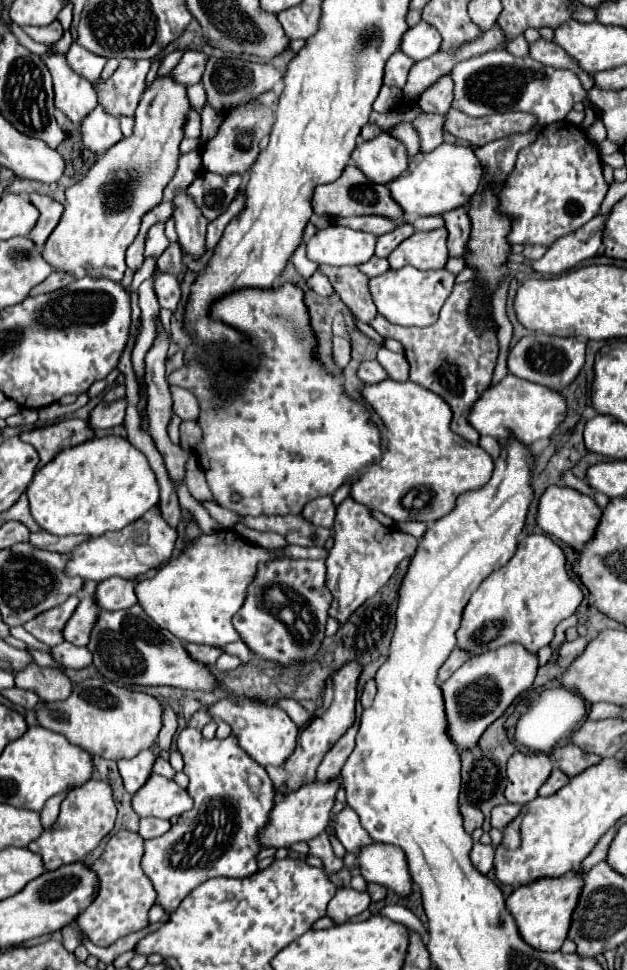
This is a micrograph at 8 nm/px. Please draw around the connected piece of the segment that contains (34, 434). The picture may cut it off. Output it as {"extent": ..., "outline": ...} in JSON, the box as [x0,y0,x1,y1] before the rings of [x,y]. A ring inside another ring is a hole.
{"extent":[20,420,94,470],"outline":[[[62,420],[58,424],[46,426],[46,428],[22,432],[20,440],[28,442],[36,448],[36,452],[40,456],[40,464],[36,466],[36,470],[40,470],[58,452],[72,446],[72,436],[74,436],[74,446],[76,446],[76,444],[82,444],[82,442],[94,438],[94,430],[84,420]]]}

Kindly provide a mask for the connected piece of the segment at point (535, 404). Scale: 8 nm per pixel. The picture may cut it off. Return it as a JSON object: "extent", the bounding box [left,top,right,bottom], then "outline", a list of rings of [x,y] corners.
{"extent":[468,374,568,444],"outline":[[[506,374],[496,386],[482,392],[478,402],[474,404],[468,422],[480,432],[494,438],[506,438],[510,432],[526,442],[534,444],[536,440],[548,440],[554,430],[564,422],[564,416],[568,412],[566,400],[560,392],[552,392],[550,388],[544,388],[542,384],[534,384],[522,378],[516,378],[512,374]]]}

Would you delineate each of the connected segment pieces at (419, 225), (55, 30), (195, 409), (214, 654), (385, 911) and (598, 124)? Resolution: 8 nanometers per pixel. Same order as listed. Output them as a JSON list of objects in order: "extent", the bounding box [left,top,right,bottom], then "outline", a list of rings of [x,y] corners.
[{"extent":[414,216,444,230],"outline":[[[424,216],[424,218],[414,218],[414,228],[416,230],[434,230],[444,226],[444,218],[442,216]]]},{"extent":[24,20,64,44],"outline":[[[54,20],[52,24],[48,26],[24,26],[24,32],[34,40],[34,42],[40,42],[40,44],[54,44],[62,38],[64,34],[64,28],[60,26],[58,20]]]},{"extent":[170,386,200,421],"outline":[[[170,386],[173,409],[183,421],[196,420],[200,412],[196,397],[189,391],[178,386]]]},{"extent":[186,644,224,664],"outline":[[[186,644],[186,650],[190,652],[192,658],[196,658],[198,662],[204,662],[204,664],[214,664],[220,654],[224,652],[222,648],[214,648],[214,646],[206,646],[206,644]]]},{"extent":[380,904,426,940],"outline":[[[399,904],[385,905],[381,909],[380,914],[394,920],[395,922],[406,924],[410,930],[416,930],[416,932],[418,932],[418,934],[422,934],[422,938],[426,940],[426,928],[422,926],[422,922],[414,920],[414,914],[412,914],[408,908]]]},{"extent":[587,119,606,143],"outline":[[[598,119],[587,129],[587,136],[596,143],[606,139],[606,129],[603,122]]]}]

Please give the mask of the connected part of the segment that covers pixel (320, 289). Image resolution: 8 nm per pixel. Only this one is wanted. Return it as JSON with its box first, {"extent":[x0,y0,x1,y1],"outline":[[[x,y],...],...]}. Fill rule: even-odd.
{"extent":[308,272,334,296],"outline":[[[316,272],[310,280],[308,280],[308,286],[316,292],[316,294],[320,294],[320,296],[332,296],[334,294],[334,288],[330,286],[330,282],[328,282],[328,278],[326,276],[322,276],[320,272]]]}

